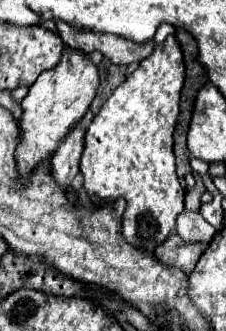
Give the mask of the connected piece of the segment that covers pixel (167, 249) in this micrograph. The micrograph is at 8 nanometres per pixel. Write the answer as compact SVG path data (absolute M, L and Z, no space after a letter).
M172 233L170 239L166 239L158 249L154 251L154 257L168 267L176 267L190 275L198 263L198 257L206 251L208 243L184 243L176 233Z

